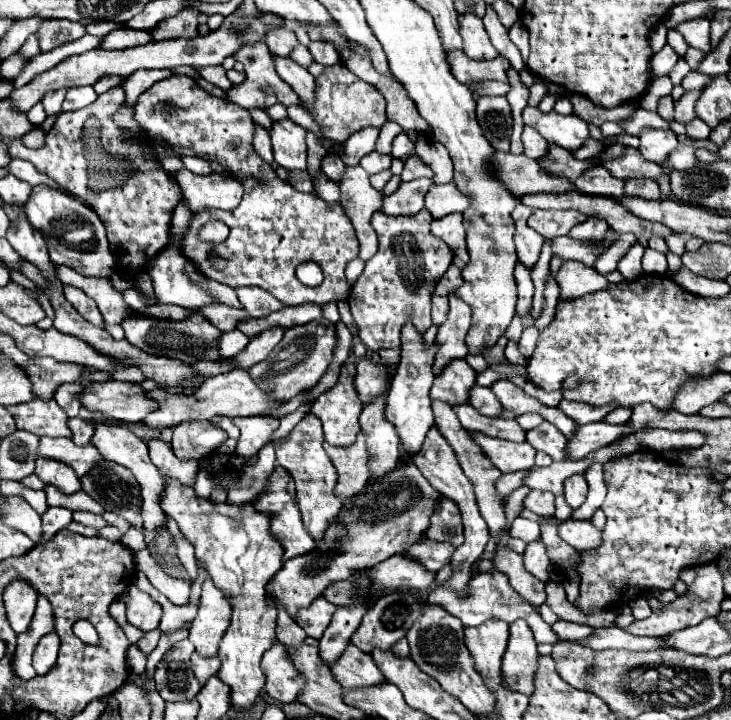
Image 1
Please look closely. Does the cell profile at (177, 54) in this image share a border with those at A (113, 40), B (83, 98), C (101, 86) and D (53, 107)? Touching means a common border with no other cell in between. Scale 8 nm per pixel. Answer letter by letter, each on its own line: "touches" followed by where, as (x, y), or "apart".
A: touches (124, 47)
B: touches (80, 85)
C: touches (108, 74)
D: touches (52, 91)

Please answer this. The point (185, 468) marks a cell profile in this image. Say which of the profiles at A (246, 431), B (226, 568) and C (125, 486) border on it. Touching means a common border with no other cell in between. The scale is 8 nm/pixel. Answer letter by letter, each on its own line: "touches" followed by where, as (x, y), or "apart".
A: apart
B: touches (181, 484)
C: apart

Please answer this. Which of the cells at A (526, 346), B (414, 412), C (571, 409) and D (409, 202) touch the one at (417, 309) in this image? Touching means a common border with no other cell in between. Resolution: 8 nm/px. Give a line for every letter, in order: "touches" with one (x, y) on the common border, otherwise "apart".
A: apart
B: touches (403, 328)
C: apart
D: touches (401, 215)

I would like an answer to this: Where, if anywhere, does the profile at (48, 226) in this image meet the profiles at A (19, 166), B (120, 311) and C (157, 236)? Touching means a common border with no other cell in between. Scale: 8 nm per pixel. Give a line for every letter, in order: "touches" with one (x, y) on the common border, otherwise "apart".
A: touches (50, 188)
B: touches (80, 273)
C: touches (103, 225)

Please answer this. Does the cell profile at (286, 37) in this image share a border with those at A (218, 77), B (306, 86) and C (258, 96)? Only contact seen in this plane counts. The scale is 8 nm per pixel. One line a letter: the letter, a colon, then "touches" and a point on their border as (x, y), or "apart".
A: apart
B: touches (280, 55)
C: touches (267, 47)

